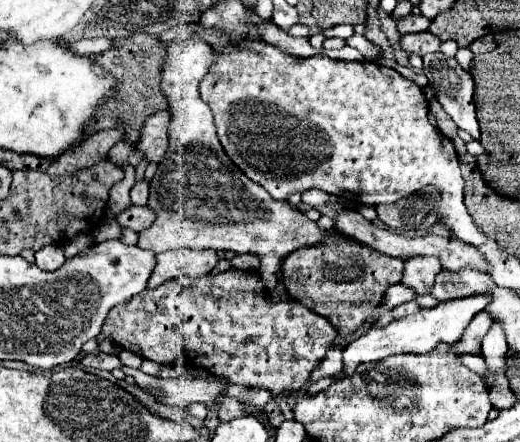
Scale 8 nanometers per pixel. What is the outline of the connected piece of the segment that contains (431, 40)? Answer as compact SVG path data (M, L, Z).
M431 31L425 33L411 33L411 35L403 35L401 37L401 47L407 53L417 53L417 55L425 55L431 51L437 51L441 47L441 39L437 35L431 35Z

